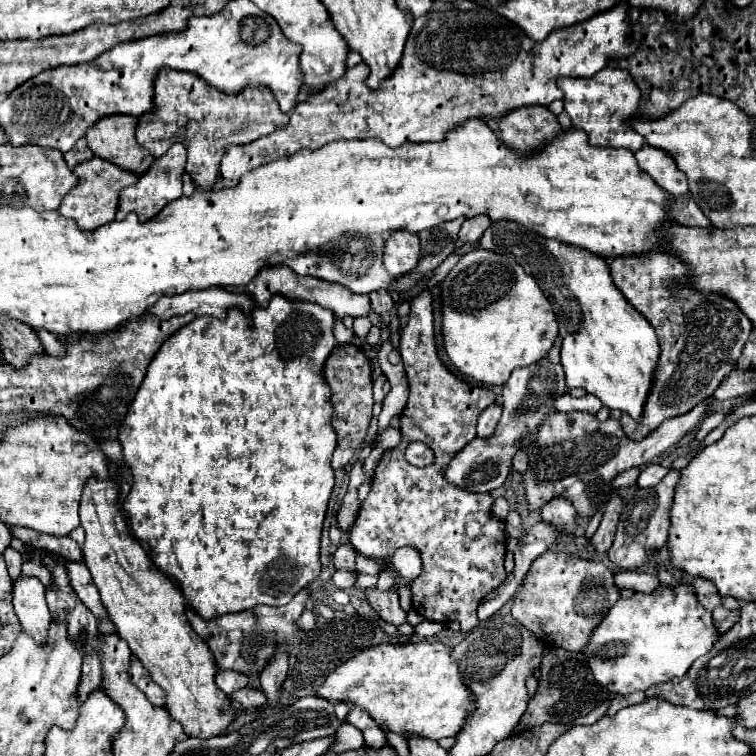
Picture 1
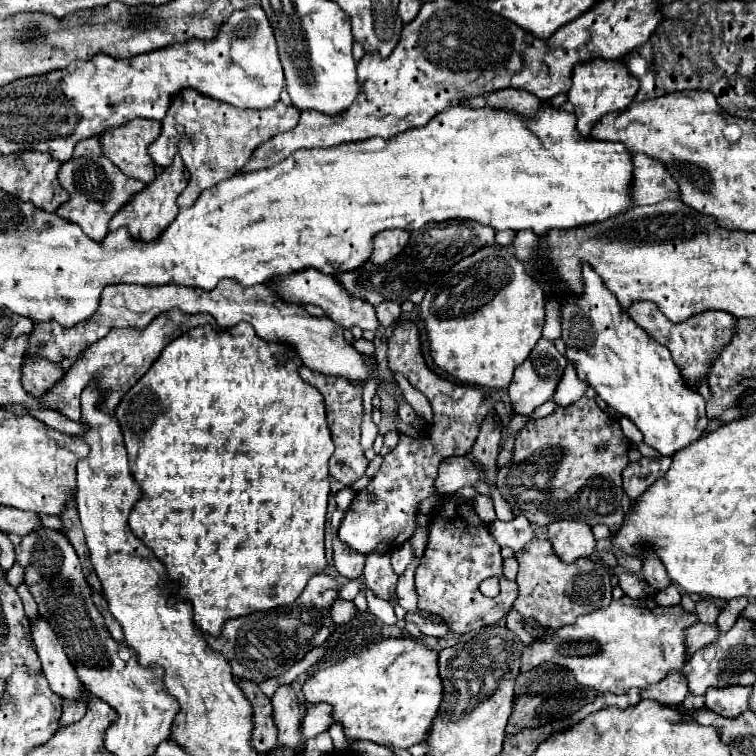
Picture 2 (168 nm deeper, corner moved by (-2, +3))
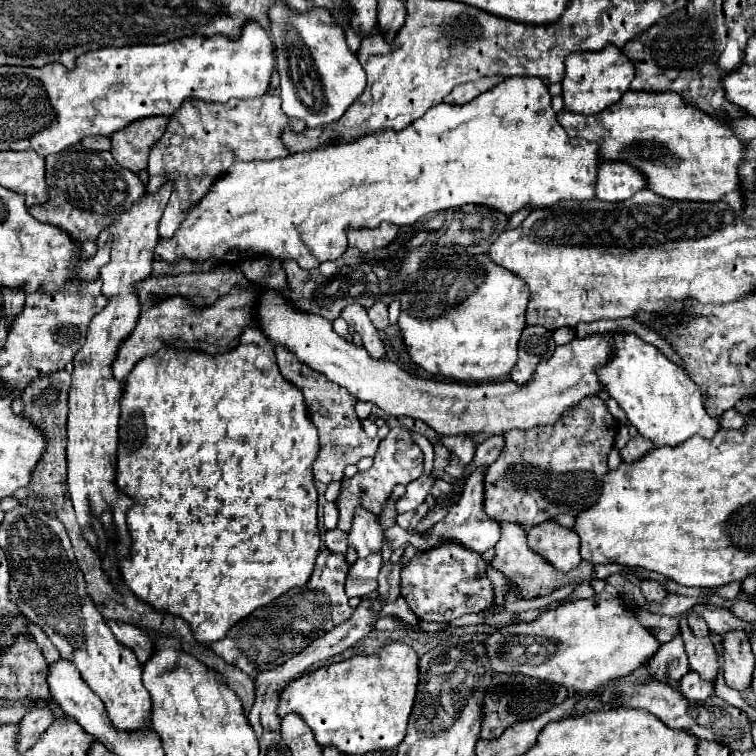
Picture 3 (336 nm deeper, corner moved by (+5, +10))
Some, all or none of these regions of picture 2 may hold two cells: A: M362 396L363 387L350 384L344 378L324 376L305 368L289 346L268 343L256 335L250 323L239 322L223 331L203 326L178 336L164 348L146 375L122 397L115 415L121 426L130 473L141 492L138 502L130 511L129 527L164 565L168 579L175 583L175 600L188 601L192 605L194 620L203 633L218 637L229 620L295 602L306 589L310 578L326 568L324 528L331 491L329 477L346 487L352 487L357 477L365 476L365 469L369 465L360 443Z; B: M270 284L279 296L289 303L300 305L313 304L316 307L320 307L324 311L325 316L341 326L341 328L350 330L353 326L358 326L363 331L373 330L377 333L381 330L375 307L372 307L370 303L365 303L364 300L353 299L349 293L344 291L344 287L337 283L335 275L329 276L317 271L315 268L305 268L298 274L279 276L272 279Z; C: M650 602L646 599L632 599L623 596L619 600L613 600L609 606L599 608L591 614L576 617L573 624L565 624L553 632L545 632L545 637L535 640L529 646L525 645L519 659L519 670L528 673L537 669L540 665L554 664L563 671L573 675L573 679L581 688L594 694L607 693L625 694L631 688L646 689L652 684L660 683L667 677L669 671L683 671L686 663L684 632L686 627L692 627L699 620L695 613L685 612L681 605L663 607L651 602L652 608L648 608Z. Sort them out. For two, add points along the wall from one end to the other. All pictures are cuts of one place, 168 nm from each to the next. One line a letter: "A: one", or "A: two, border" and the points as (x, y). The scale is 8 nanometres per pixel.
A: two, border (300, 364), (297, 374), (323, 399), (326, 424), (334, 447), (328, 461), (329, 476)
B: one
C: one

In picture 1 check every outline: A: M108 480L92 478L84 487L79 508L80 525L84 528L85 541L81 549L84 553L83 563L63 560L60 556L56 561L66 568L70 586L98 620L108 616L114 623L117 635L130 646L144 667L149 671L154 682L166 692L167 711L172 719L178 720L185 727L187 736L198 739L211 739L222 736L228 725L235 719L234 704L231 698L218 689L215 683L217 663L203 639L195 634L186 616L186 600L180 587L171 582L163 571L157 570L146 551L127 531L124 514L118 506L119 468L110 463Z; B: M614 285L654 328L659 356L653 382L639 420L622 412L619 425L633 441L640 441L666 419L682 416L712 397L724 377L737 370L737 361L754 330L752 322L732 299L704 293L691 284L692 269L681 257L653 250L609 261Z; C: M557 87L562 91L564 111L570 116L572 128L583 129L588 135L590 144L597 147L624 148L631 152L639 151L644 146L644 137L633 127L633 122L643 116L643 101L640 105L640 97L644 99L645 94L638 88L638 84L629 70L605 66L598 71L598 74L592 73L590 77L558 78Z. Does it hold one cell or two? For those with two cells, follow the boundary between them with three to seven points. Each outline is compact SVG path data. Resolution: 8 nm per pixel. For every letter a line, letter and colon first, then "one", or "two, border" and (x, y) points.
A: two, border (83, 561), (99, 592), (99, 597), (107, 615)
B: one
C: one

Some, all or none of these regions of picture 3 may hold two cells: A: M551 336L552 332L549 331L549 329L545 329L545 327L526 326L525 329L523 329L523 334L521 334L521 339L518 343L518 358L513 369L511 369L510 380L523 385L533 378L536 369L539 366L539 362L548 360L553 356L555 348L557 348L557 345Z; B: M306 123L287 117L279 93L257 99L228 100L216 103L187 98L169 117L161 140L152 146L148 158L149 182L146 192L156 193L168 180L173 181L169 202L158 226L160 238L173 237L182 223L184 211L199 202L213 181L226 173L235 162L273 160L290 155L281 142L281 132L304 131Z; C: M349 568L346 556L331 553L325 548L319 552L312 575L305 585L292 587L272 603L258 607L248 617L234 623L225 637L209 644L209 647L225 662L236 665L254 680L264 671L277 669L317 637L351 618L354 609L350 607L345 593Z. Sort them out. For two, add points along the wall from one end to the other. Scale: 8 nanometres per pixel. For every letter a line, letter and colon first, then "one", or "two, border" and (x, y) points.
A: one
B: one
C: one

